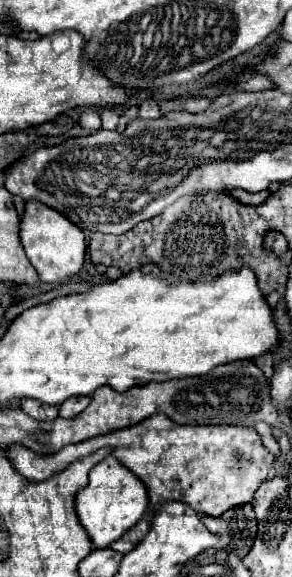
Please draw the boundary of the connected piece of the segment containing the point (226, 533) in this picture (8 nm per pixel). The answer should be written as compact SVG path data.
M251 504L235 506L217 518L203 514L201 520L213 534L219 536L221 544L233 550L239 558L251 550L253 538L257 534L257 520Z

